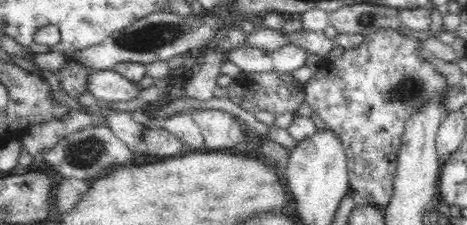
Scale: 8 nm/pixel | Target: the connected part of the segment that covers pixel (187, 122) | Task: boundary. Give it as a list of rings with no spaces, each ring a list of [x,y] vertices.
[[[192,111],[182,112],[164,119],[164,121],[162,121],[162,127],[176,137],[179,137],[185,143],[187,150],[206,150],[200,128],[194,121]]]

